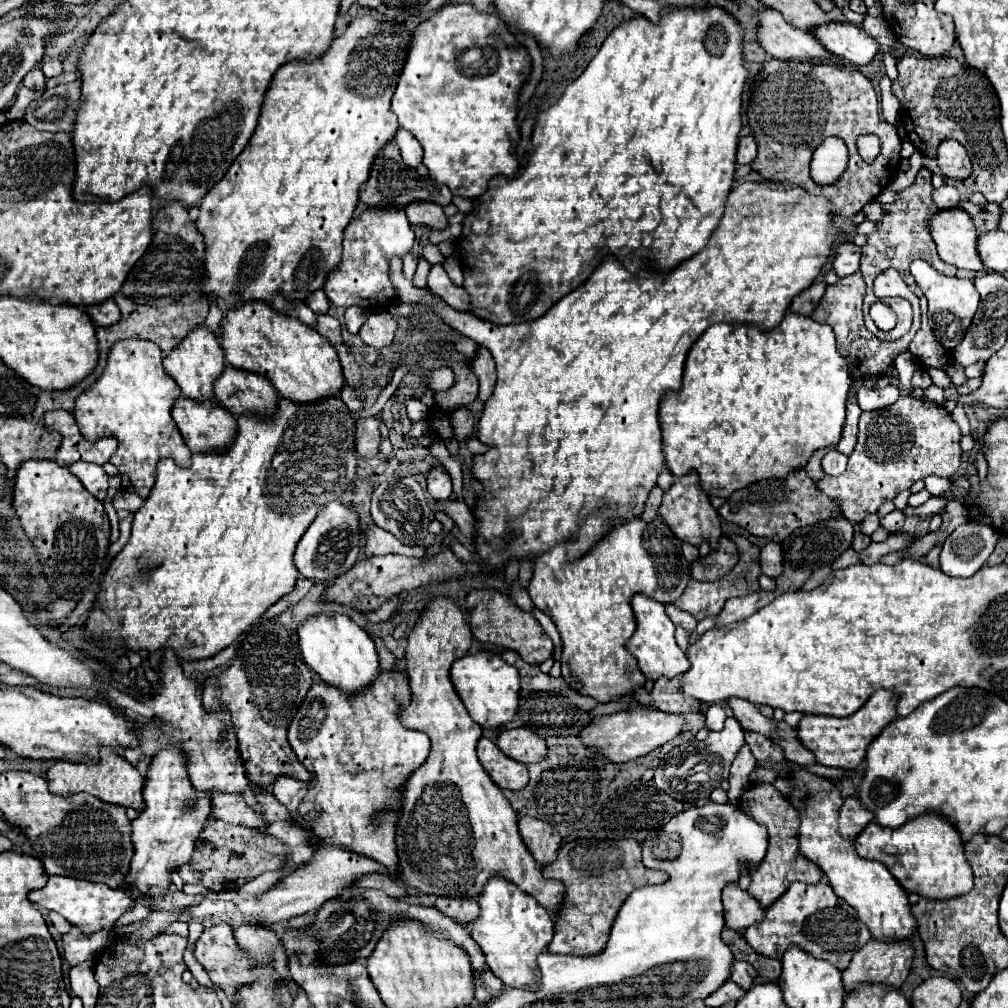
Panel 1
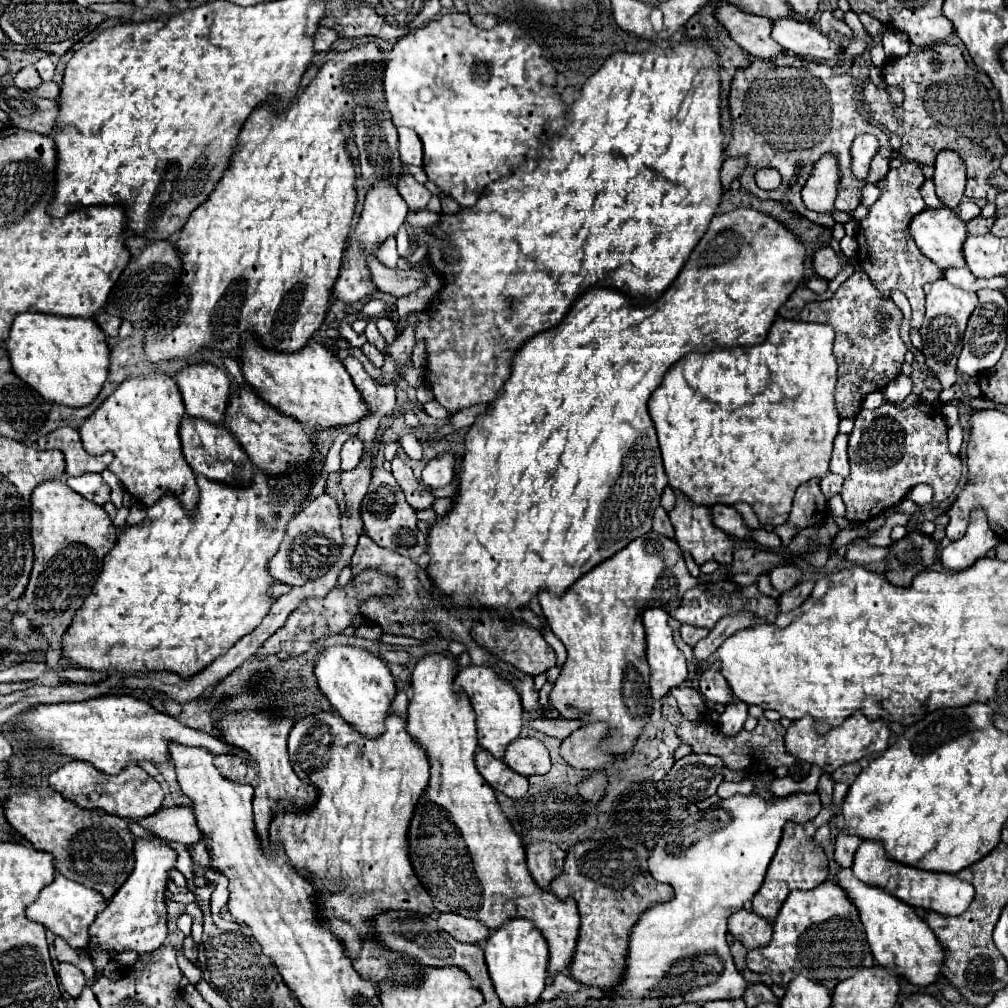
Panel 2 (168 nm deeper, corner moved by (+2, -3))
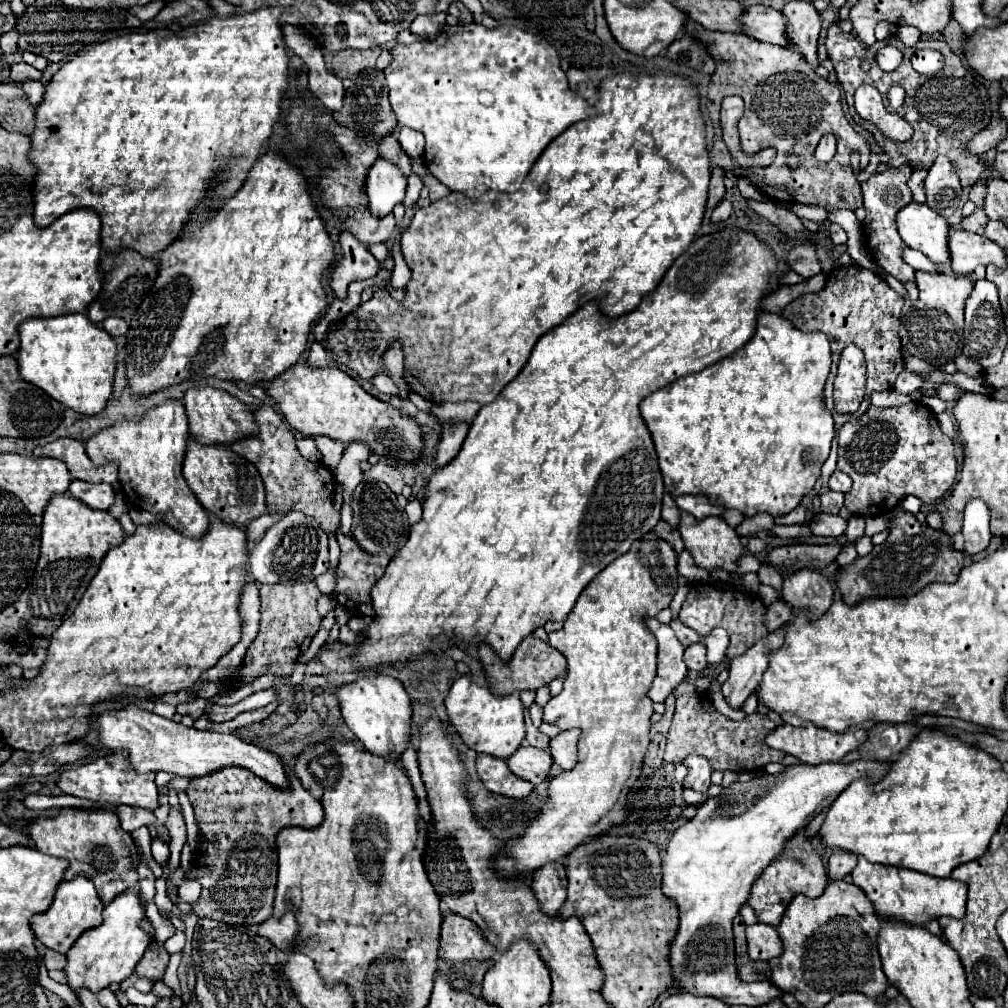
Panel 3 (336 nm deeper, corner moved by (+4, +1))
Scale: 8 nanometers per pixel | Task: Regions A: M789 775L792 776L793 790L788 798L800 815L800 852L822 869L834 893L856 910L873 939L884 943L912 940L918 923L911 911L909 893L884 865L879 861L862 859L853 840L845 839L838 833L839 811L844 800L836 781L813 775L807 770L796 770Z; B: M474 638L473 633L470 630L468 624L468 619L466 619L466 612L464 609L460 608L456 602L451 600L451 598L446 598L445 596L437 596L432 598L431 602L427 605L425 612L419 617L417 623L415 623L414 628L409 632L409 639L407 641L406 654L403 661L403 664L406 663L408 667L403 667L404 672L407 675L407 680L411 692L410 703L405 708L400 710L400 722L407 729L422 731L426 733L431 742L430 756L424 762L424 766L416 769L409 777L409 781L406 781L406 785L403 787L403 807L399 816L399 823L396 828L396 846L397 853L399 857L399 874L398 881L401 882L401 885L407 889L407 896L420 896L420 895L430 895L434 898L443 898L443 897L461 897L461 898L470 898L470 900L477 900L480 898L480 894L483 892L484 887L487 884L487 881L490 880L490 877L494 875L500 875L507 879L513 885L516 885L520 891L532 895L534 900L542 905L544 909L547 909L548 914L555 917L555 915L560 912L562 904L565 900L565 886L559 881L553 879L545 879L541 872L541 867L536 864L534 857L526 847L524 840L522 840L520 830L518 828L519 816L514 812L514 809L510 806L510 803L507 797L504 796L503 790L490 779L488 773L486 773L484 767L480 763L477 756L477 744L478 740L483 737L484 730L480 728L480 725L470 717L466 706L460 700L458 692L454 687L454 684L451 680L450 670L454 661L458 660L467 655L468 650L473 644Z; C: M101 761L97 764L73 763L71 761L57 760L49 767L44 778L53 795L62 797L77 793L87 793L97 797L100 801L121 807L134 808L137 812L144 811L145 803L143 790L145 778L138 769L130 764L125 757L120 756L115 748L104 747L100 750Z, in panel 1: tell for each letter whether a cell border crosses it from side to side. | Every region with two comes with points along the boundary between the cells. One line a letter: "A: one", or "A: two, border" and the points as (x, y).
A: one
B: one
C: one

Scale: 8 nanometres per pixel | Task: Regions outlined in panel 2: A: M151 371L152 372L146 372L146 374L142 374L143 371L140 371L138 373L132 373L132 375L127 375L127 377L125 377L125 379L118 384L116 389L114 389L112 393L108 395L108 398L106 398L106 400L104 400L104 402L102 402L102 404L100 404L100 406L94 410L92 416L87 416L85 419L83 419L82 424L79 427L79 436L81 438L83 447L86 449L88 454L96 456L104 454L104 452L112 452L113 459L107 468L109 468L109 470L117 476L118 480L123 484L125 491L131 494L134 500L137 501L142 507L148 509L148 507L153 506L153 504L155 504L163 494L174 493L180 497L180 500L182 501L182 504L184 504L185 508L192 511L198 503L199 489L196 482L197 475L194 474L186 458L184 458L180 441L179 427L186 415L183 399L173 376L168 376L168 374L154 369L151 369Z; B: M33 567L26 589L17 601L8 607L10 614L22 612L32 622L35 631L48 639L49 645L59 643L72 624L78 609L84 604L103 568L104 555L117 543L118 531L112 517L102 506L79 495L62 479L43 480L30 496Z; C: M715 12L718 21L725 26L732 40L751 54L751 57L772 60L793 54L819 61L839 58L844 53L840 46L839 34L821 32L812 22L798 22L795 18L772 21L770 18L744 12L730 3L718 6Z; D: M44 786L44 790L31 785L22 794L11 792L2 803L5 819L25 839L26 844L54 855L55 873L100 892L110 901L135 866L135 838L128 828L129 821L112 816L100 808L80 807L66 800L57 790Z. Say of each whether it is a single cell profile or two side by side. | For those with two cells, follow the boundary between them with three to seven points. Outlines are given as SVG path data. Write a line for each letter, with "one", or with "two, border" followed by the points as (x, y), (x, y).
A: one
B: one
C: two, border (773, 21), (771, 35), (788, 53)
D: one

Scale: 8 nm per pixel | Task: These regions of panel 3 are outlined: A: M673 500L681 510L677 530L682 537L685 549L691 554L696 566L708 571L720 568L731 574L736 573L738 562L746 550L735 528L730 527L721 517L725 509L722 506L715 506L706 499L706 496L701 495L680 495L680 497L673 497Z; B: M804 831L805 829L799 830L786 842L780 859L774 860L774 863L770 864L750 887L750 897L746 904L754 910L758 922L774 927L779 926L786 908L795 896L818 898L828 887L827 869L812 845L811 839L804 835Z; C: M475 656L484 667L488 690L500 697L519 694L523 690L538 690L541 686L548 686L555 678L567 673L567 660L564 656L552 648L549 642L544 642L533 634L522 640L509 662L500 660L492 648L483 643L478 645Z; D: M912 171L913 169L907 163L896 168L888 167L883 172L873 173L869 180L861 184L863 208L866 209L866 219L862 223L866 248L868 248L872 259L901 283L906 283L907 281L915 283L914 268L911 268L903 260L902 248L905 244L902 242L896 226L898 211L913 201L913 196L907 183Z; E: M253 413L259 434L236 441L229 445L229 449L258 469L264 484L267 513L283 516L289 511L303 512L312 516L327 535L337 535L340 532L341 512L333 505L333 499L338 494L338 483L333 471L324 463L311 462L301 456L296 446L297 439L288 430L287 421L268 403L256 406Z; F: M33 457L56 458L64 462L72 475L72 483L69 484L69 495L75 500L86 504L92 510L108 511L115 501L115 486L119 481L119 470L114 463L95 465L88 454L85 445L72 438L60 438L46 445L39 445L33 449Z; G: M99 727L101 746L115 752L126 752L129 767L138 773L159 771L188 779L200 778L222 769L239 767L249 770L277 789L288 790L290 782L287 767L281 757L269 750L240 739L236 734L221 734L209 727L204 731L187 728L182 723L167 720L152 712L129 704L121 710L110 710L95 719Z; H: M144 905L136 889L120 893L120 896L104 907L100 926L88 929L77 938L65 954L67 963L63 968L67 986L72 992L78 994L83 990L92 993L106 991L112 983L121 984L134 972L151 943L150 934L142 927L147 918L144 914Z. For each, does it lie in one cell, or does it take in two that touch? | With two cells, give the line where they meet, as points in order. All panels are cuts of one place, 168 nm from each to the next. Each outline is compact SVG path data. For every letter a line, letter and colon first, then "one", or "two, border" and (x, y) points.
A: two, border (681, 512), (691, 513), (697, 518), (706, 518), (713, 515), (720, 517)
B: one
C: one
D: one
E: one
F: two, border (73, 480), (82, 479), (92, 483), (104, 482), (114, 486)
G: one
H: one

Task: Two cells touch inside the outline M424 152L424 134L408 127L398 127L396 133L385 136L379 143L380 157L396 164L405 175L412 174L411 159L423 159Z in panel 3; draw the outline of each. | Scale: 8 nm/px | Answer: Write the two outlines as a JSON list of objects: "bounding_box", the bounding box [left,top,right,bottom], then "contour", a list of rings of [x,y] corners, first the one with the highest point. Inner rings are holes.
[{"bounding_box":[397,127,425,160],"contour":[[[398,127],[397,140],[406,155],[413,160],[423,159],[425,152],[425,136],[418,130],[408,127]]]},{"bounding_box":[379,133,412,175],"contour":[[[396,133],[385,136],[385,138],[380,140],[379,154],[381,158],[386,158],[386,160],[390,160],[393,164],[396,164],[396,167],[400,168],[405,175],[412,174],[411,158],[402,150]]]}]

